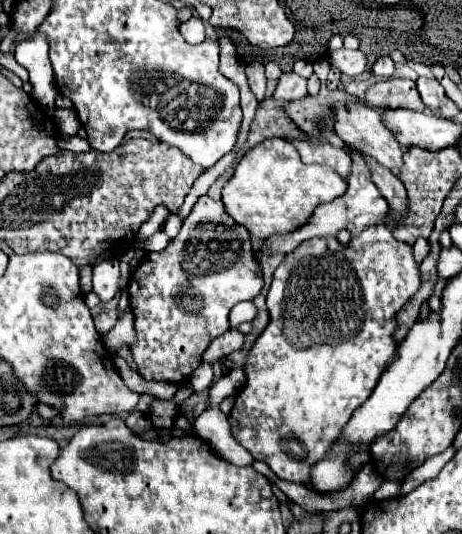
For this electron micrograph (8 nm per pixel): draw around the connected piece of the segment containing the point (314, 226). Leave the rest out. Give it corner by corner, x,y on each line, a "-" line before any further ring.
351,149
349,151
351,159
353,159
353,167
351,167
351,175
347,177
347,193
339,199
333,199
331,203
321,203
313,217
303,225
299,227
297,231
293,233
287,233
287,235
275,235
275,237
269,237
263,247
261,247
261,255
273,255
273,253
291,253
299,243
307,241
307,239
313,239
313,237
323,237
323,235
337,235
339,229
349,229
351,235
359,235
363,229
371,227
371,225
377,225
381,223
385,217
387,217
387,211
389,211
389,205
387,201
383,199
383,195
379,193
379,189
375,187
373,179
371,179
371,173
369,173
369,165
367,161
363,159
363,155
359,155
359,151

